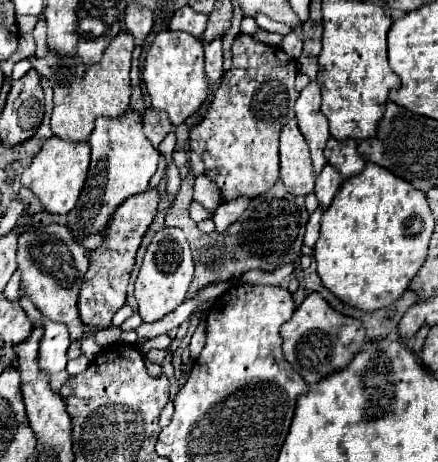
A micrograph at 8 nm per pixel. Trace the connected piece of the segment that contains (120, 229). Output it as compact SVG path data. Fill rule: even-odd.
M148 188L146 192L140 192L136 196L130 196L130 200L120 204L118 212L114 212L114 216L110 218L110 224L106 226L106 230L102 234L104 236L102 244L96 250L88 252L90 268L84 276L84 284L82 284L80 298L78 298L80 316L86 326L98 328L98 330L110 328L112 316L126 304L126 286L128 286L130 272L136 262L136 252L142 244L146 230L150 228L150 224L156 216L158 200L160 200L160 196L154 188Z

